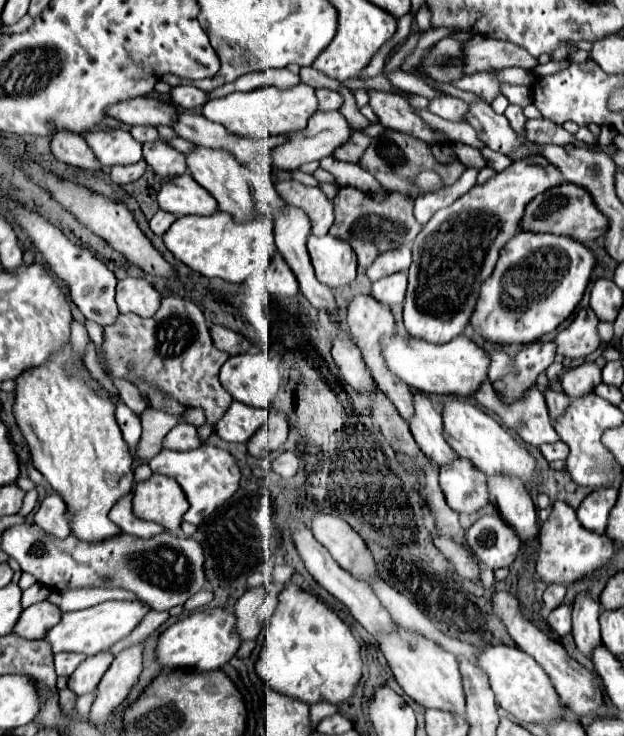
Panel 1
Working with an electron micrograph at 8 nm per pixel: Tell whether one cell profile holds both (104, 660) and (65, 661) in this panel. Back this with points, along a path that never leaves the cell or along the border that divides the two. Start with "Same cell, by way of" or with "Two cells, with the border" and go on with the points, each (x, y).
Two cells, with the border (69, 679), (69, 677), (78, 669), (78, 666), (87, 658), (87, 656)

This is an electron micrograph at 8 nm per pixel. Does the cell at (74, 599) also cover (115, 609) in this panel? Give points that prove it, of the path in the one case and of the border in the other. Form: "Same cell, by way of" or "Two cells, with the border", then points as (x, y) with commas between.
Two cells, with the border (63, 613), (89, 608), (95, 606), (96, 604), (101, 604), (106, 600), (114, 599), (125, 601), (139, 601)

